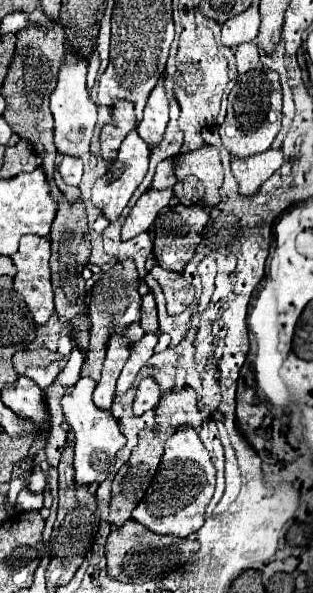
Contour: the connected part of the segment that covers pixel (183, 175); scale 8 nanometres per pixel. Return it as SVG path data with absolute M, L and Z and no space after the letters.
M203 145L195 151L179 153L173 157L173 165L177 177L173 191L183 205L213 207L219 203L223 167L217 147Z

